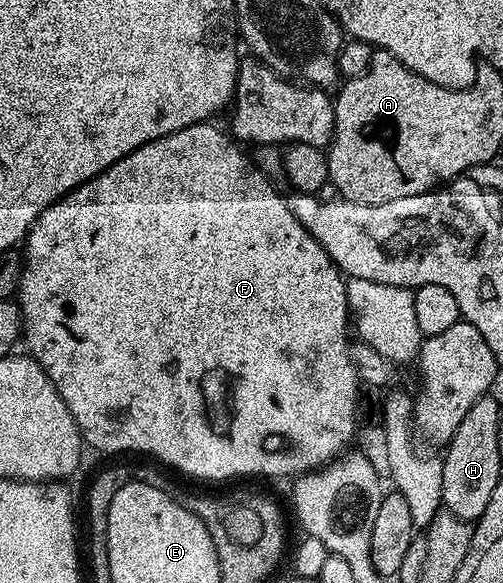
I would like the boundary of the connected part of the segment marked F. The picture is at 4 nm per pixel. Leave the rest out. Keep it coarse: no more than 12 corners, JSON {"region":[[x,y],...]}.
{"region":[[199,122],[31,223],[83,441],[315,472],[345,275]]}

